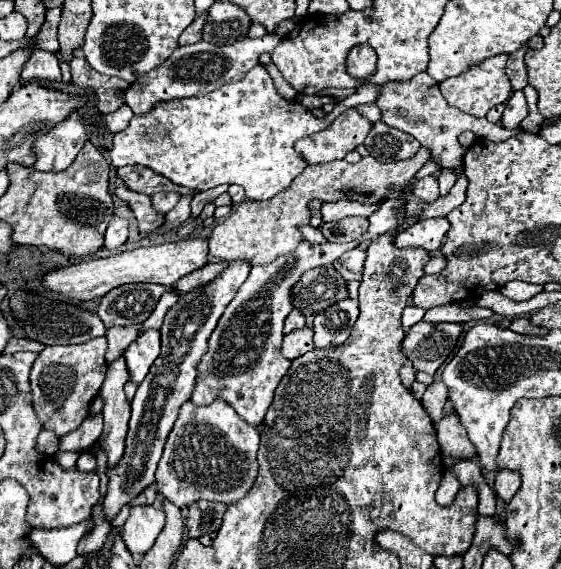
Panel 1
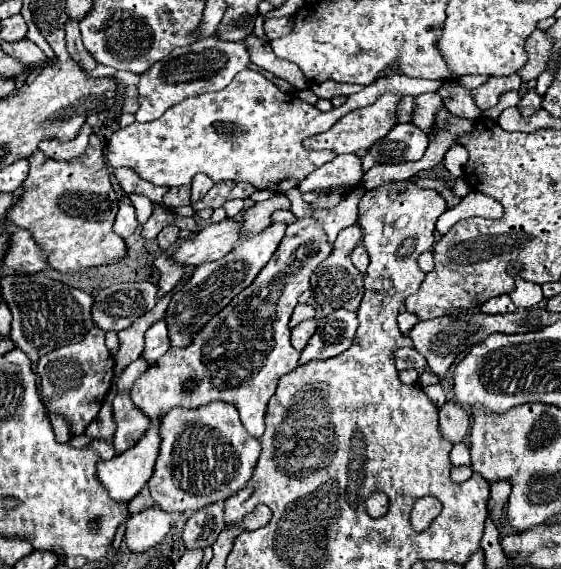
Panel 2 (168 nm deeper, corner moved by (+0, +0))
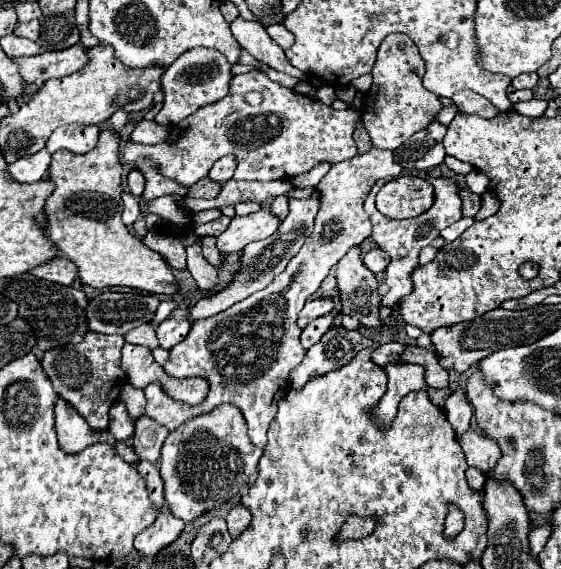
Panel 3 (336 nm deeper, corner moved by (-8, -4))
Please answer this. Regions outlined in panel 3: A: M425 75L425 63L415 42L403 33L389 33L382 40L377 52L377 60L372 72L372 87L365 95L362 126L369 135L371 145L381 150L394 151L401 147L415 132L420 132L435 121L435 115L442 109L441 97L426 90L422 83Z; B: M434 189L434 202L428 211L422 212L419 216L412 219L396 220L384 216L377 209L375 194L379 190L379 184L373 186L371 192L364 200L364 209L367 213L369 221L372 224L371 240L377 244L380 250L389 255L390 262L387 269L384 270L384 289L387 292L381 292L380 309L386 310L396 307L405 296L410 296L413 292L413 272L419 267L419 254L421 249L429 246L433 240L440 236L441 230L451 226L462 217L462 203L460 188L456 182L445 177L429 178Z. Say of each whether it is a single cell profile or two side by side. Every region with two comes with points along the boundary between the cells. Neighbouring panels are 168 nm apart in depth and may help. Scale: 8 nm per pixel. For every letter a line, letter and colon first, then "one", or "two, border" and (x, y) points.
A: one
B: one

